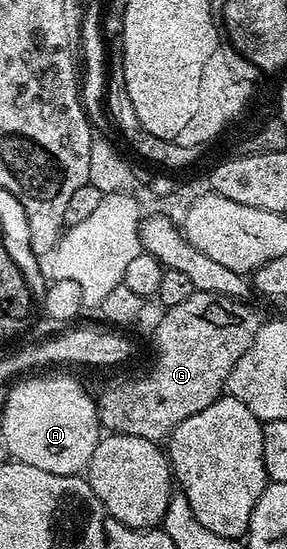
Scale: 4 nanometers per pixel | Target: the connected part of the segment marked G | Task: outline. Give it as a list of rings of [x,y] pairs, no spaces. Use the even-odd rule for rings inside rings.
[[[193,290],[192,295],[182,300],[182,304],[167,307],[156,326],[156,335],[152,338],[152,346],[156,349],[152,367],[141,378],[108,386],[98,394],[96,411],[101,427],[113,434],[138,436],[159,443],[171,436],[182,420],[190,420],[194,412],[202,412],[202,408],[214,404],[214,400],[225,393],[234,364],[242,360],[242,352],[246,352],[246,348],[254,344],[254,336],[258,336],[262,315],[250,303],[248,300],[222,296],[218,292]]]

